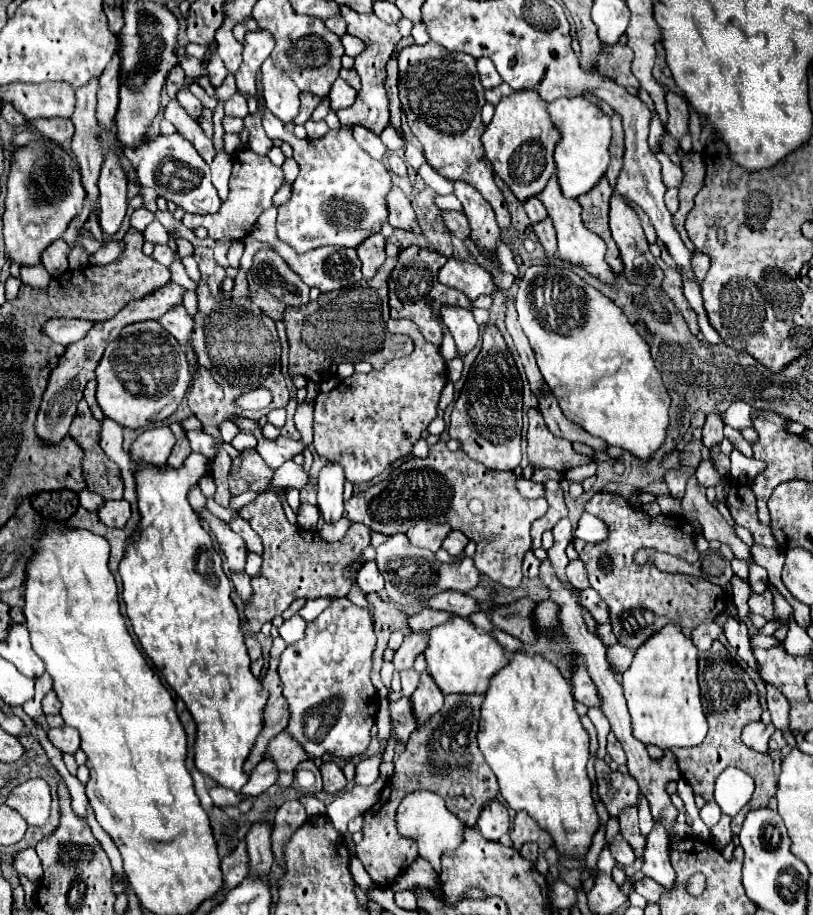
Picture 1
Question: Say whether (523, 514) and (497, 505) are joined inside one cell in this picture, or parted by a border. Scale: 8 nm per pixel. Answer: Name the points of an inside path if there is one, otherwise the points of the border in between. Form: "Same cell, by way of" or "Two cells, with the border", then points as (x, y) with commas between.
Same cell, by way of (510, 515)

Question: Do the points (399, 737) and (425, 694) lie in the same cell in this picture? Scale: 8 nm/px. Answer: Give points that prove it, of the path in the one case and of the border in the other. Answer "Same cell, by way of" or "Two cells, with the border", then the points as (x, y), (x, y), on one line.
Two cells, with the border (410, 698), (412, 704), (412, 713), (415, 717), (417, 729)

